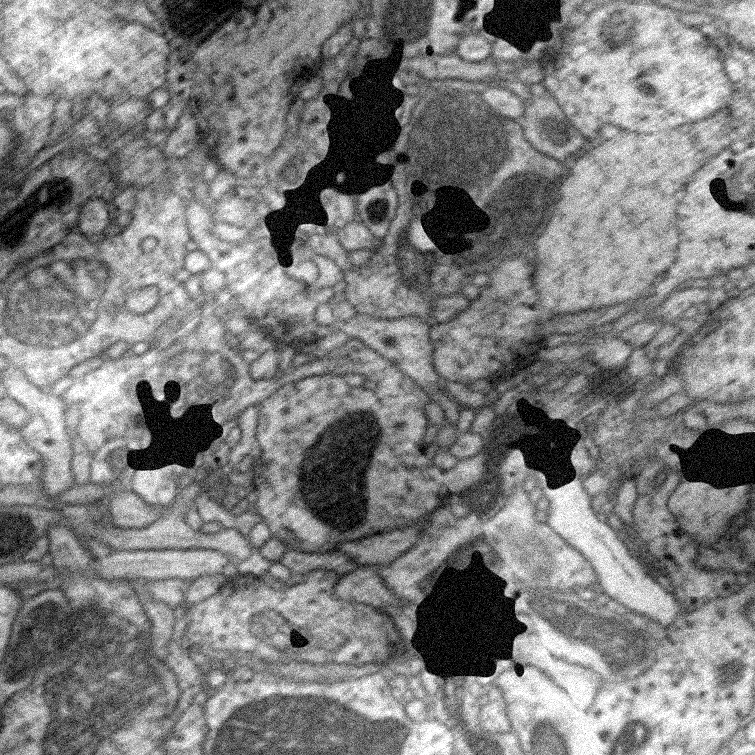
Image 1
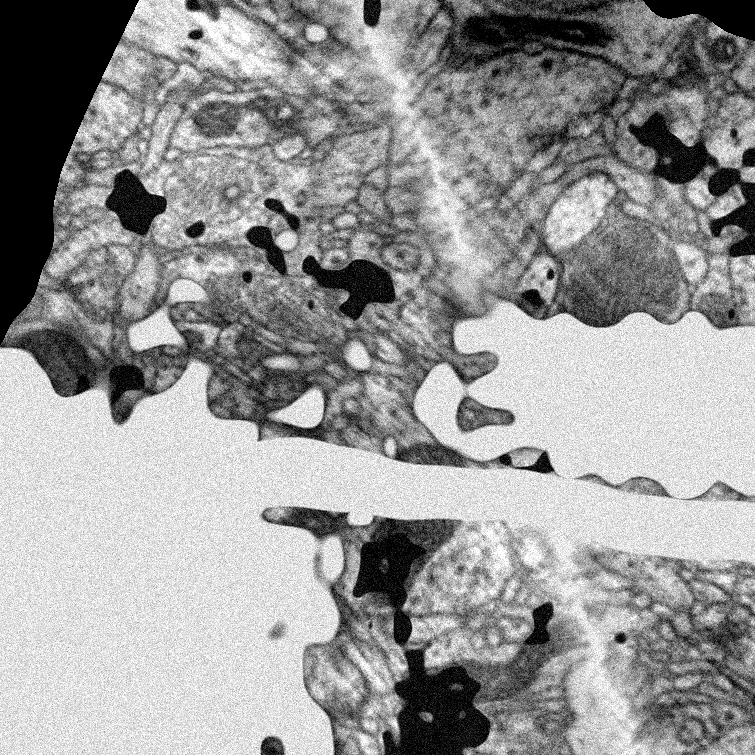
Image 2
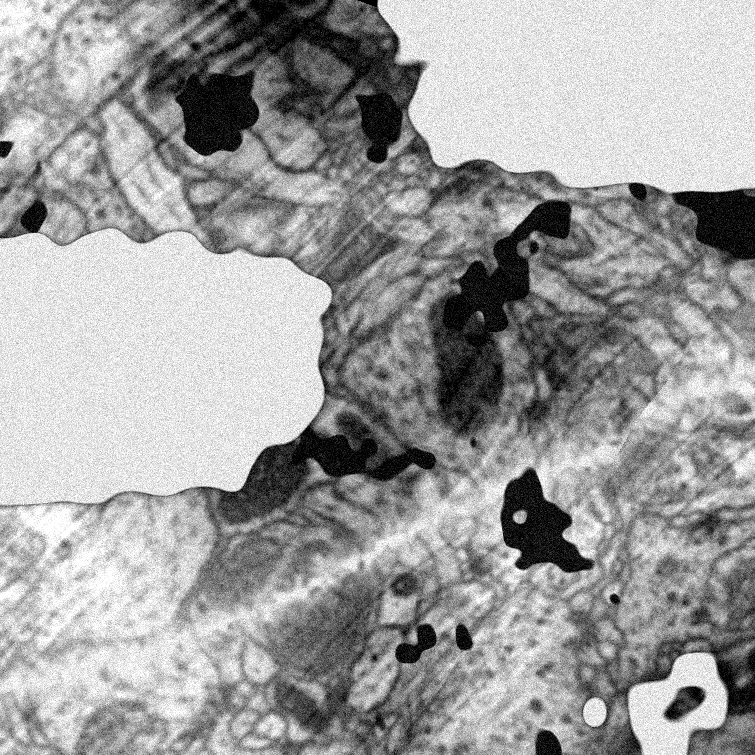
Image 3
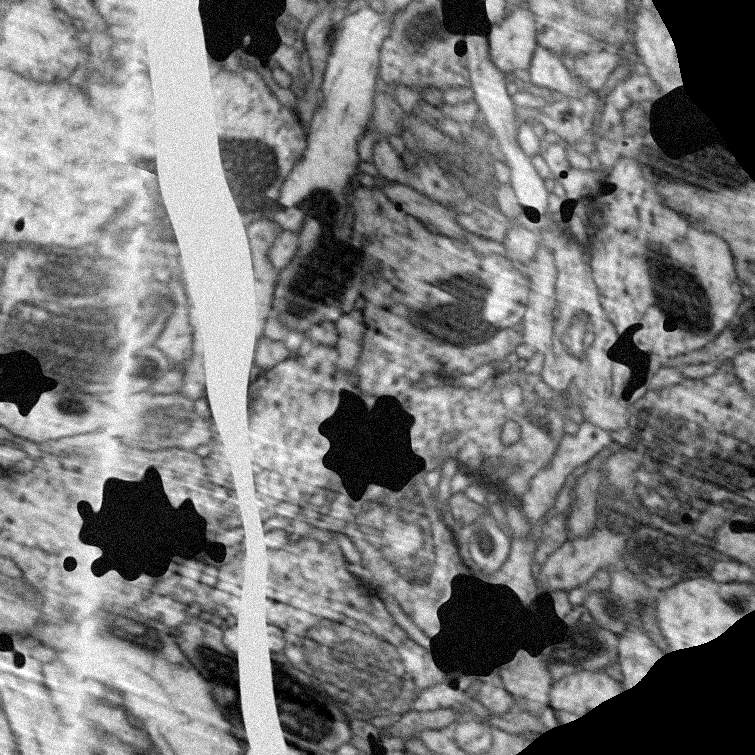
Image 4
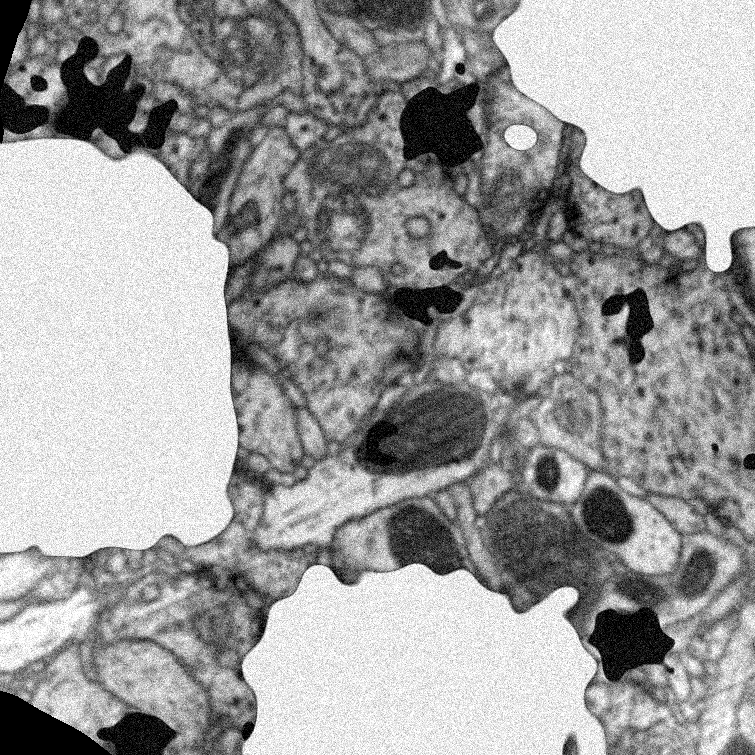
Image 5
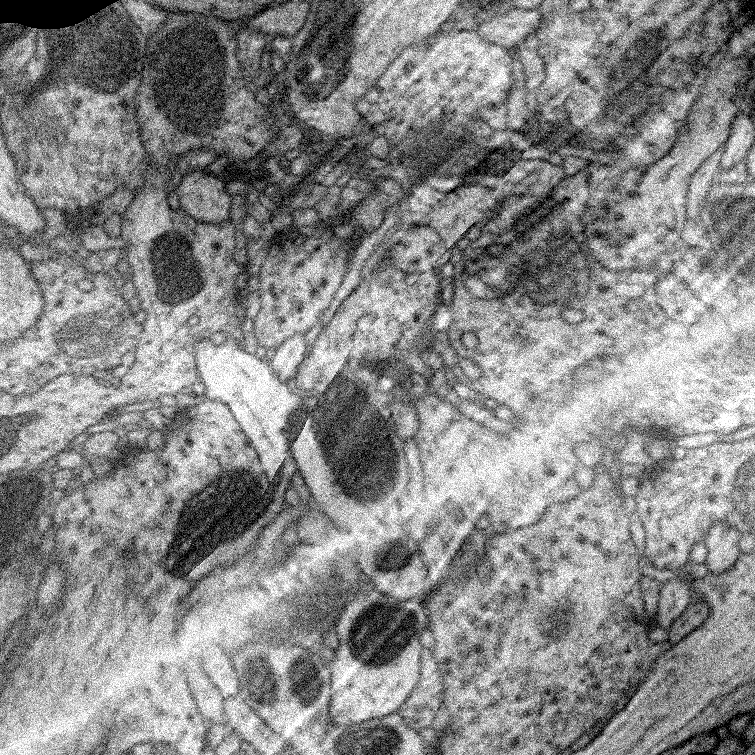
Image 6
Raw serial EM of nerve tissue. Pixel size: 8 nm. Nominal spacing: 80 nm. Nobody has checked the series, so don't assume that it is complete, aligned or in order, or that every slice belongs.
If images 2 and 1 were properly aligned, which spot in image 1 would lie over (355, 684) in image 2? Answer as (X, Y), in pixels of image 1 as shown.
(375, 620)

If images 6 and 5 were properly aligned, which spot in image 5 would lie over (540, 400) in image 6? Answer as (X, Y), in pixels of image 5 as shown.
(477, 236)

